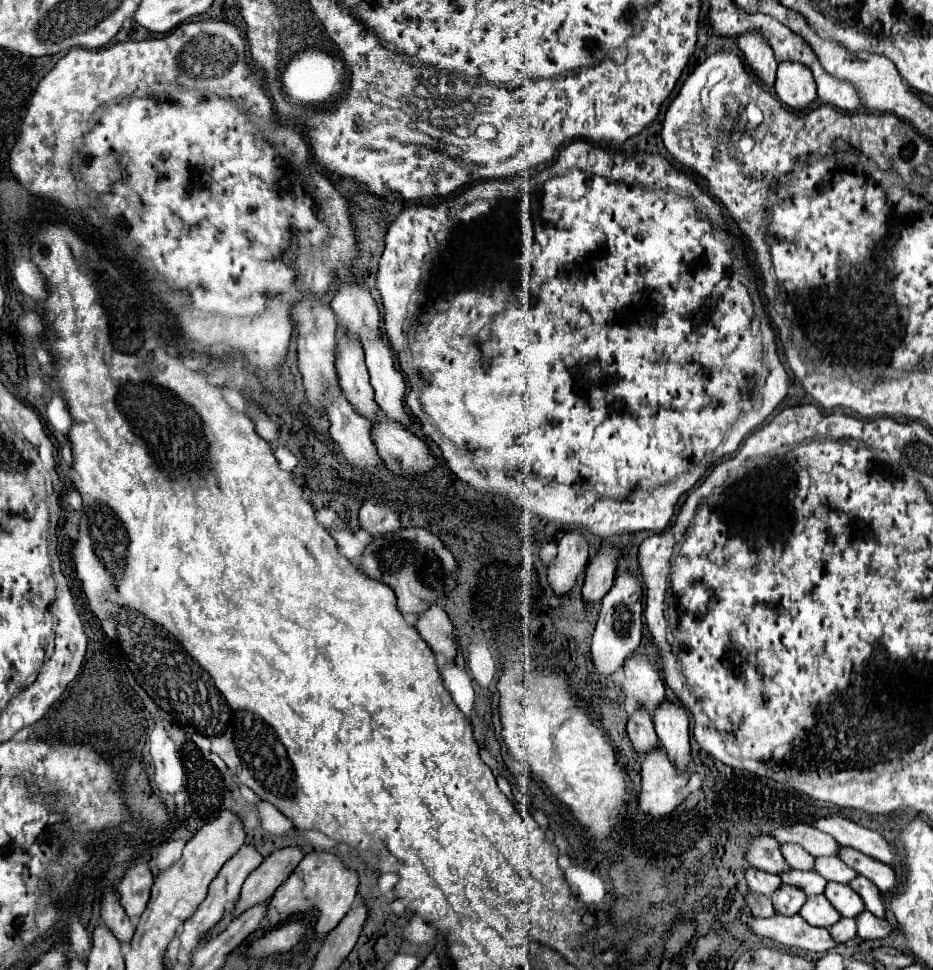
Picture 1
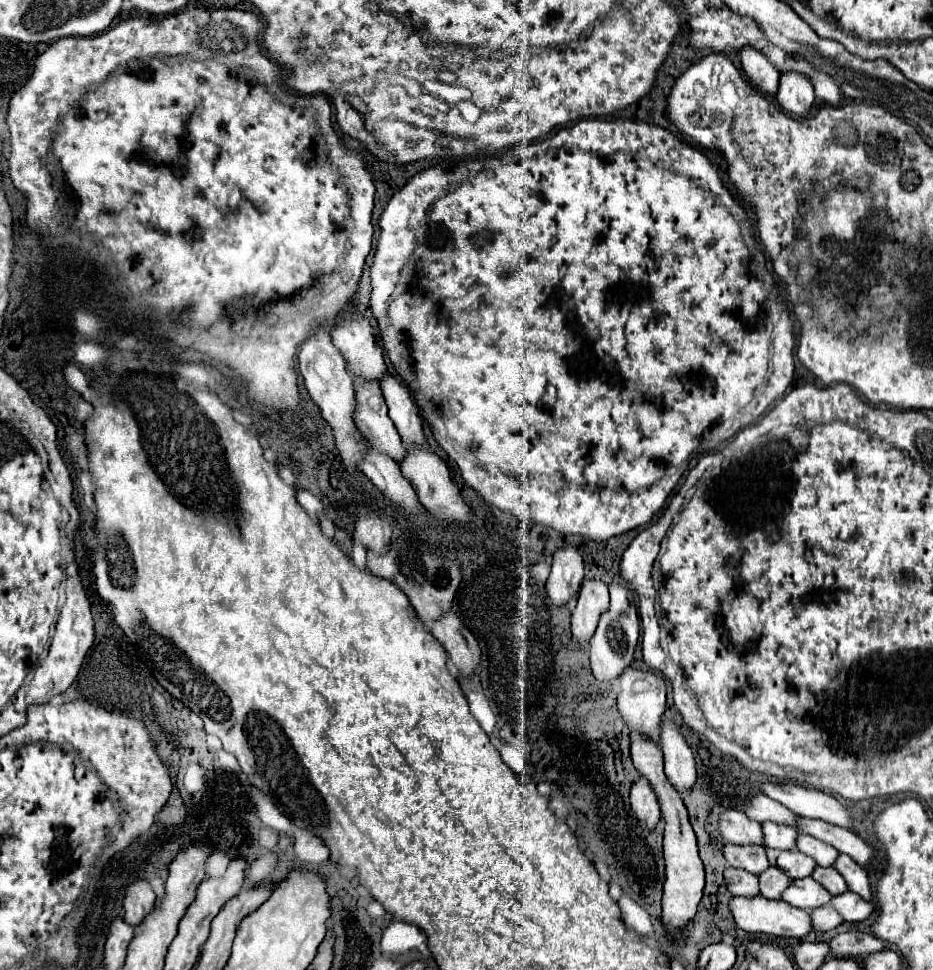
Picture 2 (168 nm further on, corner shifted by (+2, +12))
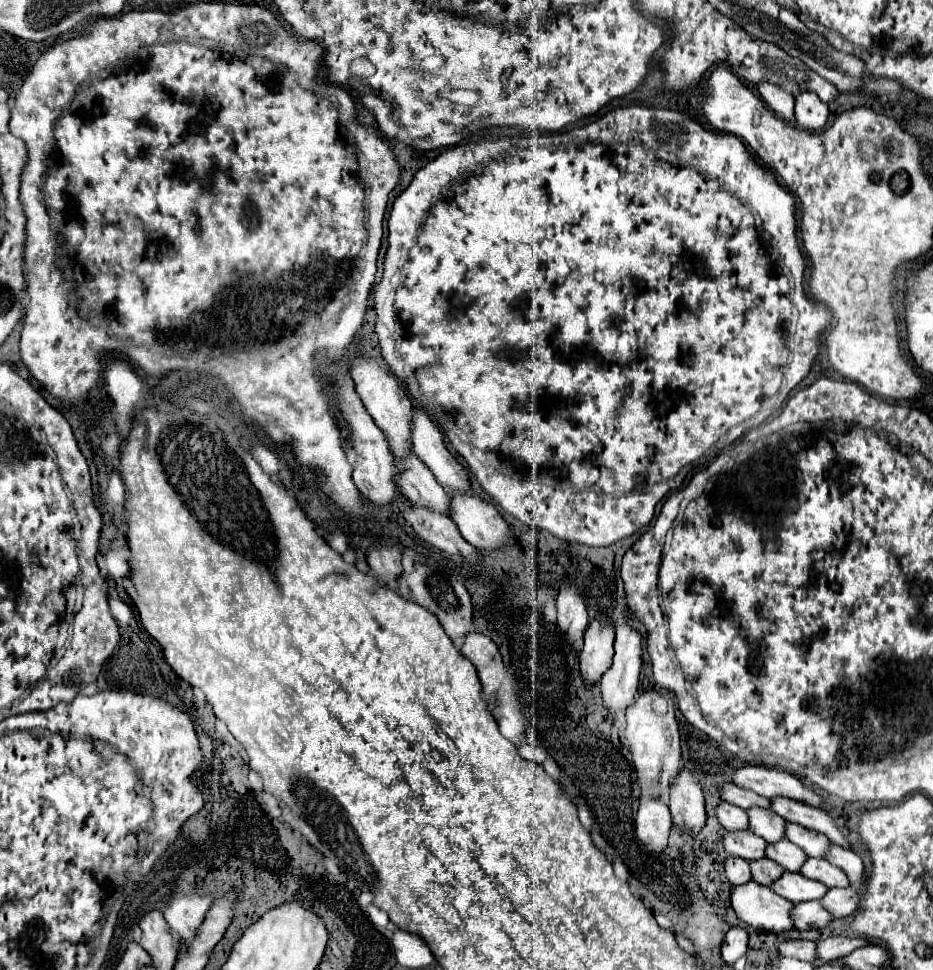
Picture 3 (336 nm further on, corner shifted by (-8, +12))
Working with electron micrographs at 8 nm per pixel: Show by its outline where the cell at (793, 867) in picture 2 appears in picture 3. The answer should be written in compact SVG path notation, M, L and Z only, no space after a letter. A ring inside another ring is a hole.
M783 838L775 844L767 844L765 856L775 860L789 872L799 872L799 868L803 866L803 860L807 860L807 854L799 846L791 844L787 838Z

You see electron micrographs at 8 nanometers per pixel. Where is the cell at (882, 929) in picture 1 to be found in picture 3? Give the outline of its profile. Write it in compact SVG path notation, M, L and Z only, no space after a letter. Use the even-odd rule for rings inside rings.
M847 886L847 888L829 888L827 894L821 898L821 904L835 916L835 918L845 918L859 908L859 894Z

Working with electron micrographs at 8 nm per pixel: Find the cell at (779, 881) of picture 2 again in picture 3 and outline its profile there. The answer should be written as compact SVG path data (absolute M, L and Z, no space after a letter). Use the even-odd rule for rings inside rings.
M761 858L761 860L749 860L749 868L751 868L751 876L755 882L769 886L771 880L777 880L783 872L783 868L779 868L779 864L775 864L769 858Z

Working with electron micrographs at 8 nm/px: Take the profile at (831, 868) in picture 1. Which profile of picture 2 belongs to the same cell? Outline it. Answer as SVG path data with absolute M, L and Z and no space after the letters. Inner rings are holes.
M799 834L797 848L803 854L811 856L819 866L833 866L835 860L837 860L837 856L839 856L839 852L833 846L821 842L821 840L817 840L817 838L809 836L809 834Z

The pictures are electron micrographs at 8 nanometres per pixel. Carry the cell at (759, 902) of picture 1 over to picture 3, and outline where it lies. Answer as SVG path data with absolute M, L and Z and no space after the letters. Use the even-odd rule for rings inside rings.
M727 856L725 858L725 874L727 874L727 880L731 884L745 884L747 880L751 880L751 870L749 870L749 864L741 858L735 858L735 856Z

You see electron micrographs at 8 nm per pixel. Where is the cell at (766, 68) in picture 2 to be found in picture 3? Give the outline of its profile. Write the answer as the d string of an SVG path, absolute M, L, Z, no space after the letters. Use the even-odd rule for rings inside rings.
M761 84L759 92L763 96L763 100L767 102L767 106L785 122L795 124L795 114L793 114L793 96L783 92L783 88L773 86L773 84Z

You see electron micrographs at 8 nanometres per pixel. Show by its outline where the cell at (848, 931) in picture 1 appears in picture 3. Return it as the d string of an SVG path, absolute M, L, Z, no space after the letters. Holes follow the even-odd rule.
M813 900L813 902L793 904L791 920L793 920L793 928L797 930L807 930L807 928L819 930L827 926L833 920L833 916L819 904L819 900Z

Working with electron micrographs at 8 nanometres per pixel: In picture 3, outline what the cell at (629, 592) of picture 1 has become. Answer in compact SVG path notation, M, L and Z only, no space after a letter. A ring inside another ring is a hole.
M629 624L617 626L615 636L615 656L609 672L601 678L603 704L613 716L621 716L633 702L637 694L641 672L641 634Z

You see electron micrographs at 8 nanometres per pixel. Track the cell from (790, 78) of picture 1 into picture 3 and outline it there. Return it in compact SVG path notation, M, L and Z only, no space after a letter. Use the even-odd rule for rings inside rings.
M803 92L795 98L795 116L805 130L821 130L829 118L829 108L813 92Z

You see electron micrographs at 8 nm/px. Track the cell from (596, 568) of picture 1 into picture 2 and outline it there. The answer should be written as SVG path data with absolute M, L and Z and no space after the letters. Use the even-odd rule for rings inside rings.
M597 578L583 580L579 596L577 596L577 606L571 616L573 638L579 642L579 646L585 646L583 642L593 636L597 628L597 620L601 612L605 612L607 604L609 604L607 584Z

